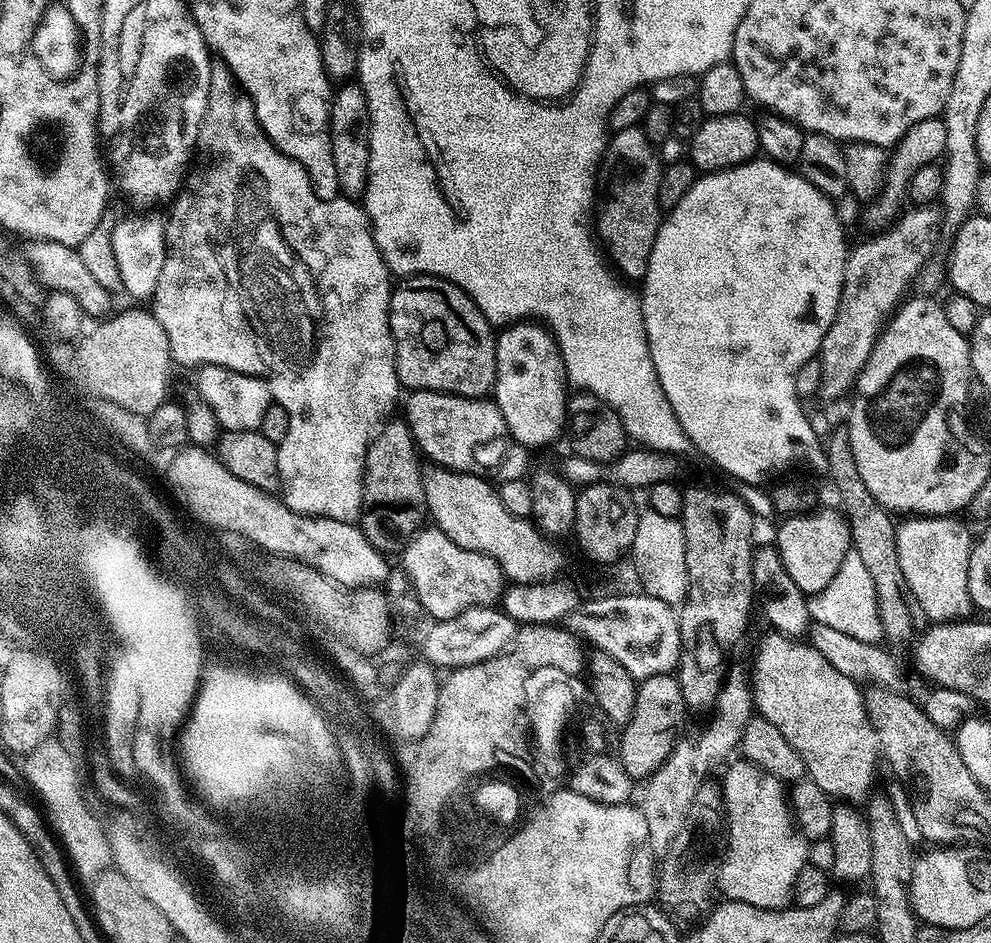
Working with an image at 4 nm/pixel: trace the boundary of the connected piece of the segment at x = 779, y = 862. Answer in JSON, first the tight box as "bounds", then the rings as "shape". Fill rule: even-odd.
{"bounds":[720,758,810,908],"shape":[[[743,758],[737,760],[737,764],[727,765],[728,773],[724,776],[724,784],[722,783],[728,822],[728,850],[720,868],[721,891],[727,899],[746,902],[750,906],[787,908],[794,900],[798,874],[808,863],[810,841],[798,830],[785,781],[774,778],[774,774],[754,766],[749,760]]]}

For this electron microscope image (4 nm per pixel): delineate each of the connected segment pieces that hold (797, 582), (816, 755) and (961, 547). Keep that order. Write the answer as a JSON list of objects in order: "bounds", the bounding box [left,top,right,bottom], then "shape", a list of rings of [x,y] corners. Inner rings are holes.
[{"bounds":[774,506,852,594],"shape":[[[820,506],[813,511],[802,512],[799,516],[789,516],[779,521],[781,524],[776,532],[774,546],[780,551],[786,574],[790,574],[794,586],[798,586],[798,590],[805,594],[820,592],[830,585],[830,580],[834,578],[852,548],[851,530],[844,513],[833,508]]]},{"bounds":[750,630,878,802],"shape":[[[775,630],[769,633],[769,636],[761,638],[760,645],[756,648],[756,661],[752,664],[752,676],[750,675],[755,711],[780,731],[786,737],[786,742],[794,746],[794,750],[798,750],[807,779],[822,786],[822,790],[826,790],[833,798],[850,802],[860,802],[860,799],[863,801],[873,791],[871,788],[876,780],[878,761],[872,756],[872,743],[876,740],[876,735],[866,714],[861,685],[840,674],[818,650],[803,639],[783,636]]]},{"bounds":[896,516,974,624],"shape":[[[916,516],[905,520],[908,521],[896,530],[898,566],[902,566],[902,578],[906,578],[906,586],[910,586],[910,594],[914,594],[925,617],[938,624],[971,617],[974,609],[968,571],[974,532],[960,518],[952,516]]]}]

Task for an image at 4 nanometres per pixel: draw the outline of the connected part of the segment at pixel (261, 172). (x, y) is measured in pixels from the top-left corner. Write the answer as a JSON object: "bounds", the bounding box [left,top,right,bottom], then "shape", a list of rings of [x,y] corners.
{"bounds":[150,62,402,524],"shape":[[[223,62],[213,63],[210,70],[210,94],[196,139],[194,163],[180,191],[176,193],[175,200],[171,201],[171,208],[172,213],[166,216],[164,225],[164,244],[168,248],[166,258],[162,262],[162,274],[158,274],[158,286],[150,298],[150,311],[166,332],[171,359],[177,365],[213,364],[247,376],[266,378],[273,401],[283,406],[290,418],[290,430],[277,450],[279,483],[282,485],[284,503],[289,504],[295,512],[304,512],[308,516],[325,516],[347,524],[359,521],[364,506],[364,463],[368,457],[368,448],[381,425],[393,415],[391,412],[395,408],[397,411],[402,396],[402,385],[396,373],[396,339],[392,337],[388,321],[394,280],[372,237],[372,225],[367,212],[352,198],[318,198],[304,167],[294,162],[294,158],[279,152],[268,139],[256,117],[254,102],[236,83],[231,70]]]}

